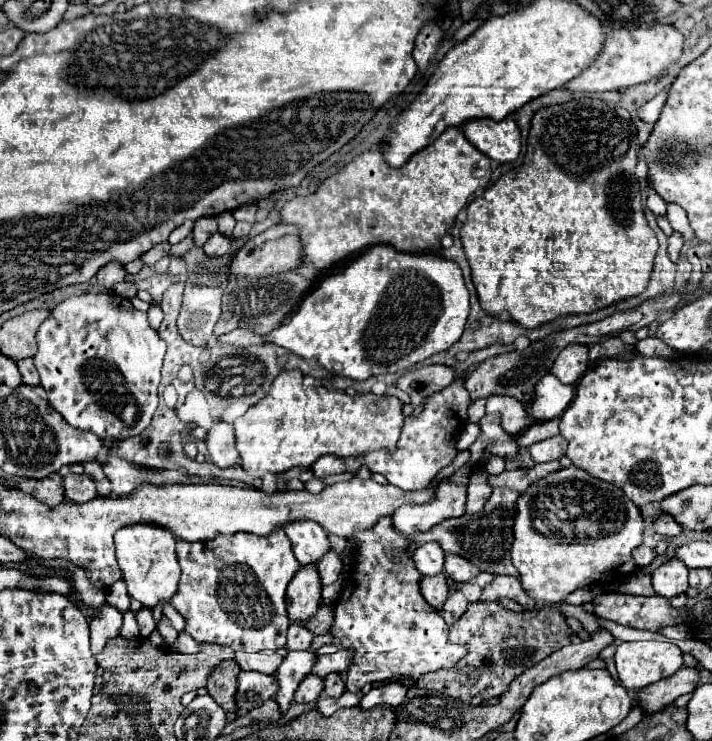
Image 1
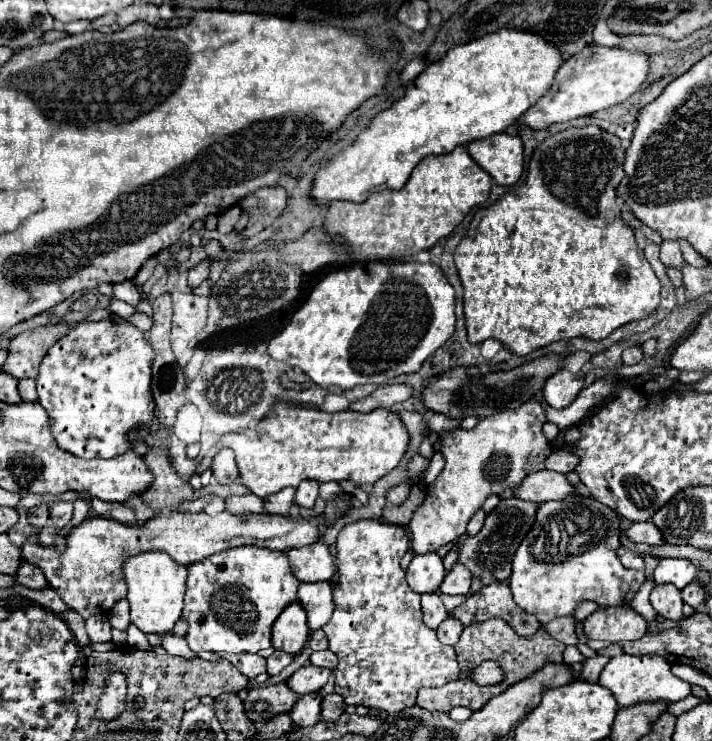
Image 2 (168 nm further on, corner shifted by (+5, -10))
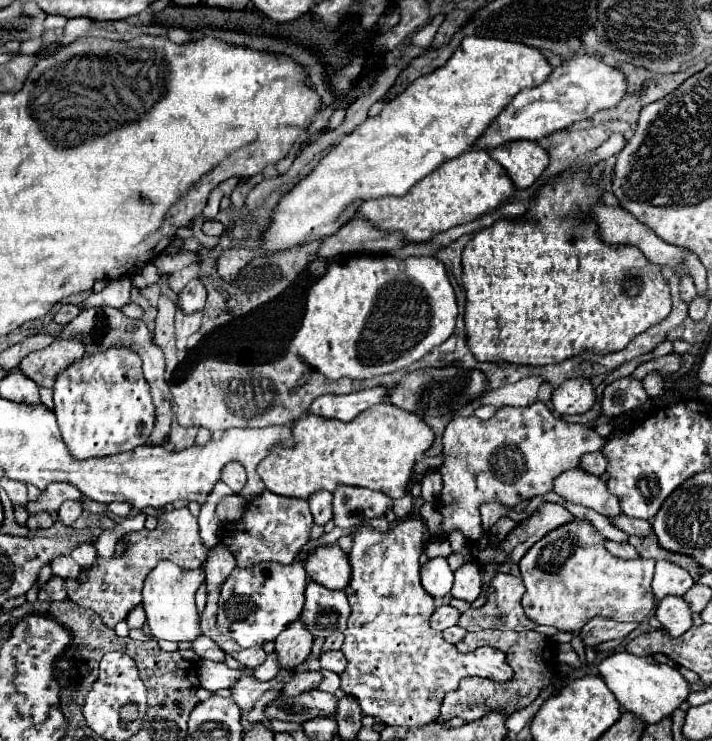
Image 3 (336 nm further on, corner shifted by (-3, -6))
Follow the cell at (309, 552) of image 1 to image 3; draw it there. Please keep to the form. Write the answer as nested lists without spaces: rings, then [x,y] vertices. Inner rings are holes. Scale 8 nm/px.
[[[338,544],[320,546],[308,552],[304,566],[308,576],[326,588],[344,590],[350,582],[350,562]]]

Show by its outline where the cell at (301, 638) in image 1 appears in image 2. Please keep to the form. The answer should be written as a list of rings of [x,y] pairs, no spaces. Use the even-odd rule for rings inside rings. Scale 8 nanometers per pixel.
[[[274,652],[268,660],[268,666],[266,666],[266,674],[268,676],[274,676],[274,674],[278,674],[282,668],[286,668],[290,662],[292,662],[292,656],[288,656],[286,652]]]

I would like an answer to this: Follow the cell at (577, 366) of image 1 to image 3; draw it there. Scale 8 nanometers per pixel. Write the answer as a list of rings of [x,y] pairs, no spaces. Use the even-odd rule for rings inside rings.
[[[564,380],[552,392],[552,404],[558,414],[582,414],[596,402],[594,386],[590,380]]]

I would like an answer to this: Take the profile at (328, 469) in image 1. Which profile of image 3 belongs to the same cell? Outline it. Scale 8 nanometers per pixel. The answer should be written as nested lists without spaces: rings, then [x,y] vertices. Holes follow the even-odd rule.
[[[314,492],[308,504],[310,504],[310,512],[316,524],[322,526],[332,518],[332,494],[330,492]]]

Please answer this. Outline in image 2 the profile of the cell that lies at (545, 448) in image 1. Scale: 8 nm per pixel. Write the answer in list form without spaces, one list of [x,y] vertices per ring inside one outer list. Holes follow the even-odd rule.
[[[554,452],[550,456],[550,460],[546,462],[546,468],[548,470],[554,470],[554,472],[560,472],[560,474],[568,474],[568,472],[574,472],[574,468],[580,464],[580,458],[572,452]]]

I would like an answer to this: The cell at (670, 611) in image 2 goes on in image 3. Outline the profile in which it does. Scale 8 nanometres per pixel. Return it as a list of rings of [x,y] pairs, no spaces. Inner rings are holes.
[[[666,596],[660,600],[656,618],[660,620],[662,628],[668,630],[674,638],[682,636],[692,626],[692,612],[684,598],[680,596]]]

